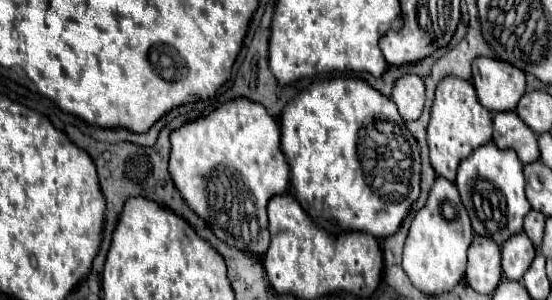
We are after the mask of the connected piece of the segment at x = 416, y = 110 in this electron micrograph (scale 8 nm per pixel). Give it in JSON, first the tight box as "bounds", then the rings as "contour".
{"bounds":[392,74,424,120],"contour":[[[406,74],[394,84],[392,100],[404,120],[418,120],[424,110],[424,82],[416,74]]]}

